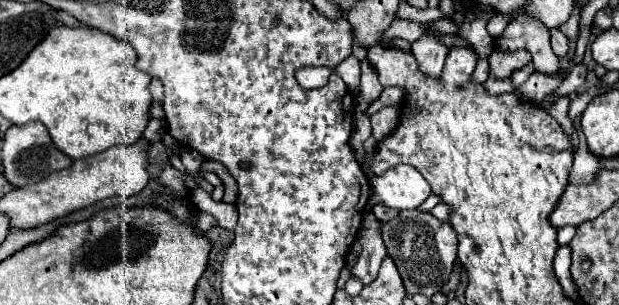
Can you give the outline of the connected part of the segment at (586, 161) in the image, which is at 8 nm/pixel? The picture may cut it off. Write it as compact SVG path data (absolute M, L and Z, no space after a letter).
M580 116L573 121L573 126L576 128L579 136L578 152L574 154L574 166L570 172L570 182L574 184L590 184L594 174L600 170L600 160L596 156L592 156L586 148L586 140L581 130Z

